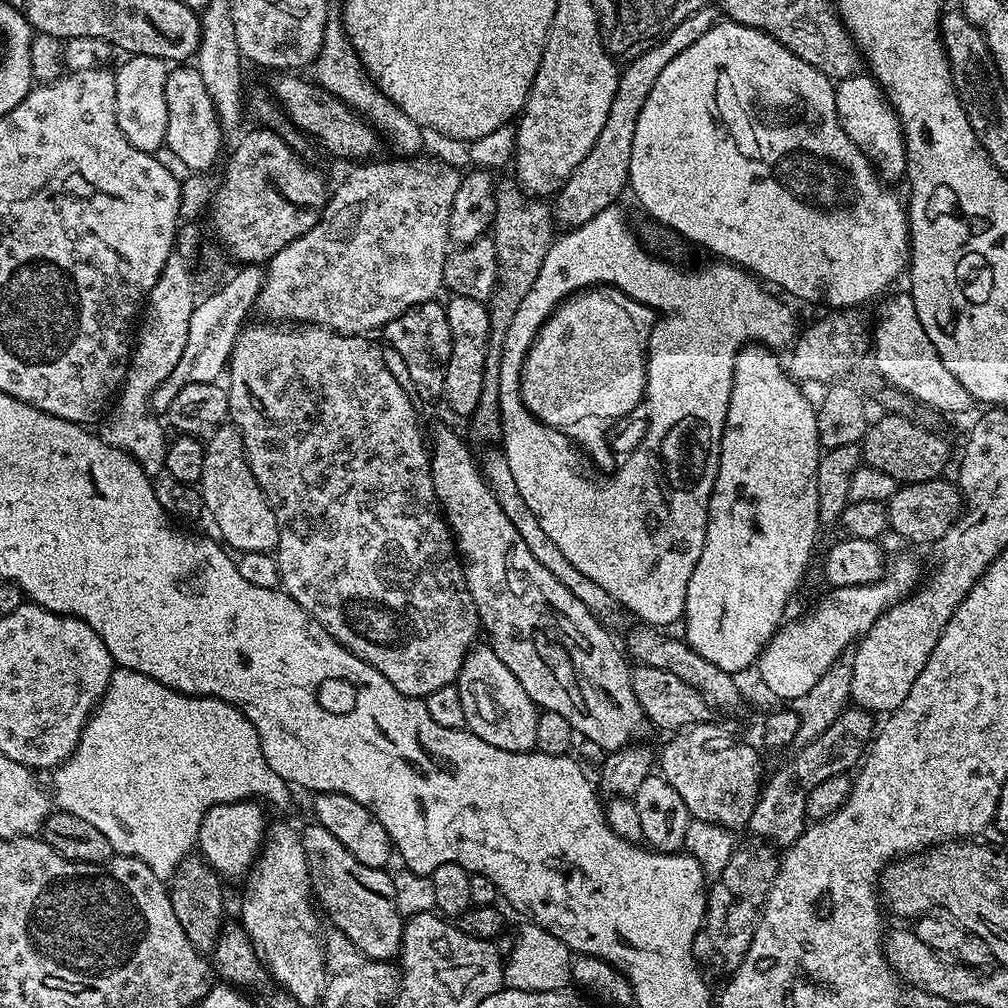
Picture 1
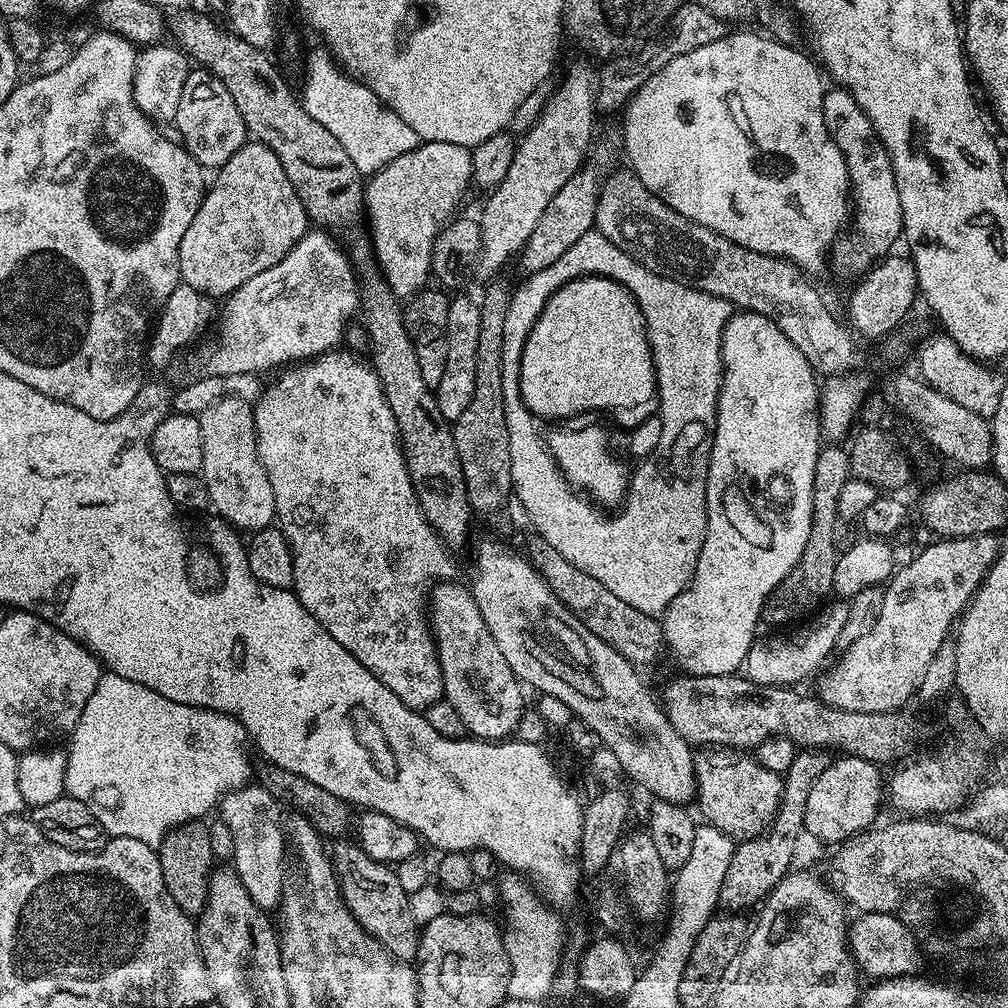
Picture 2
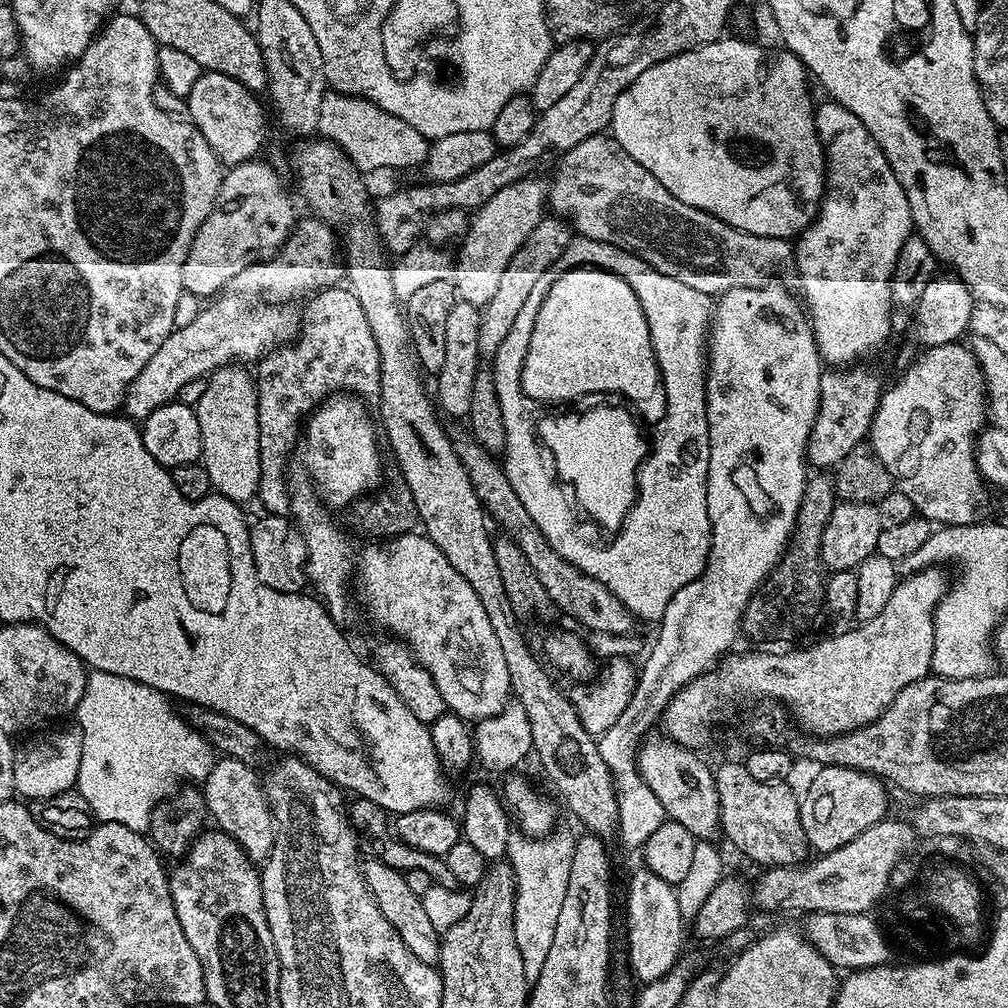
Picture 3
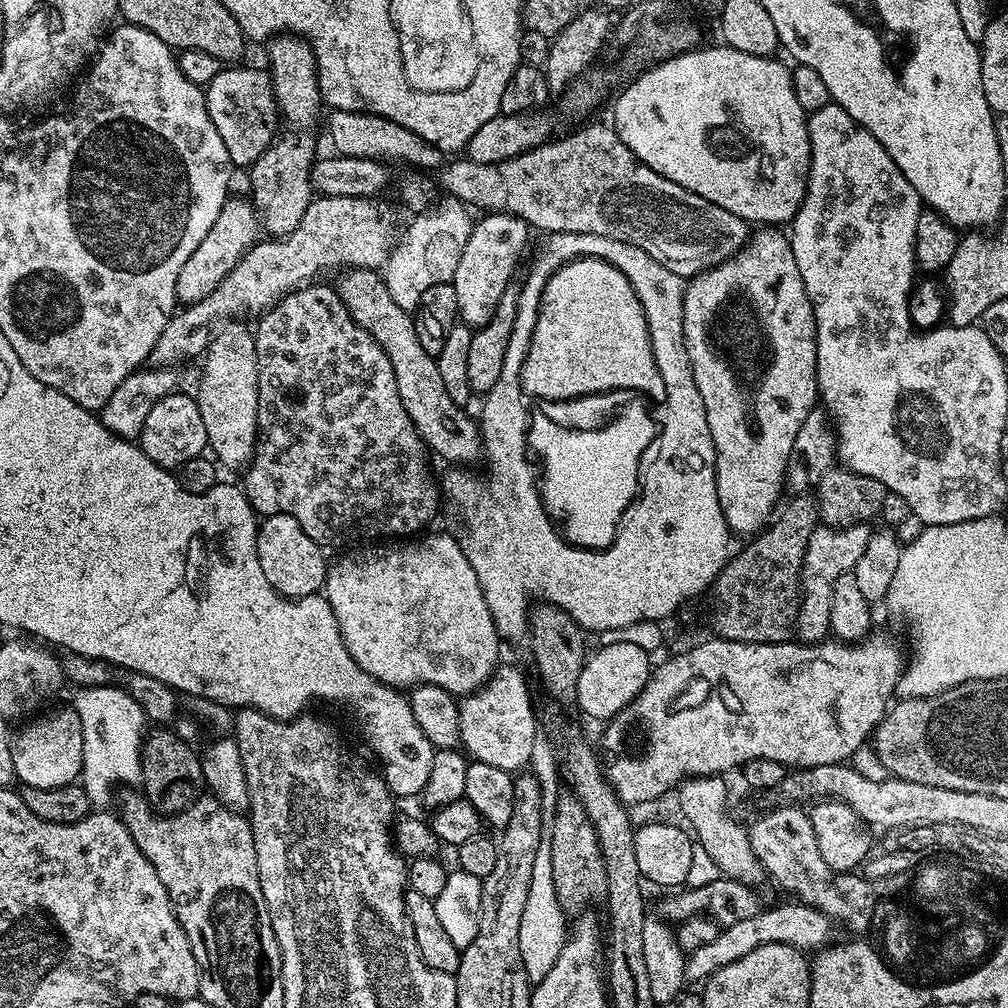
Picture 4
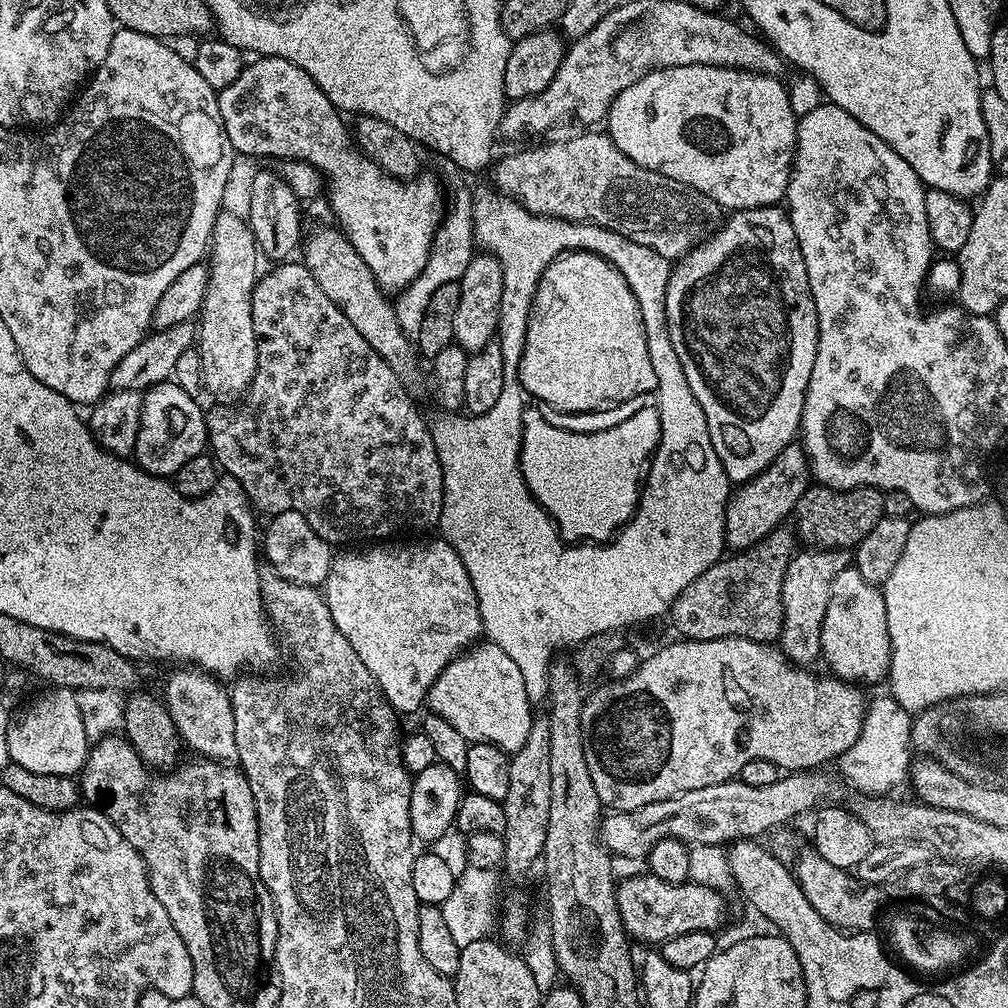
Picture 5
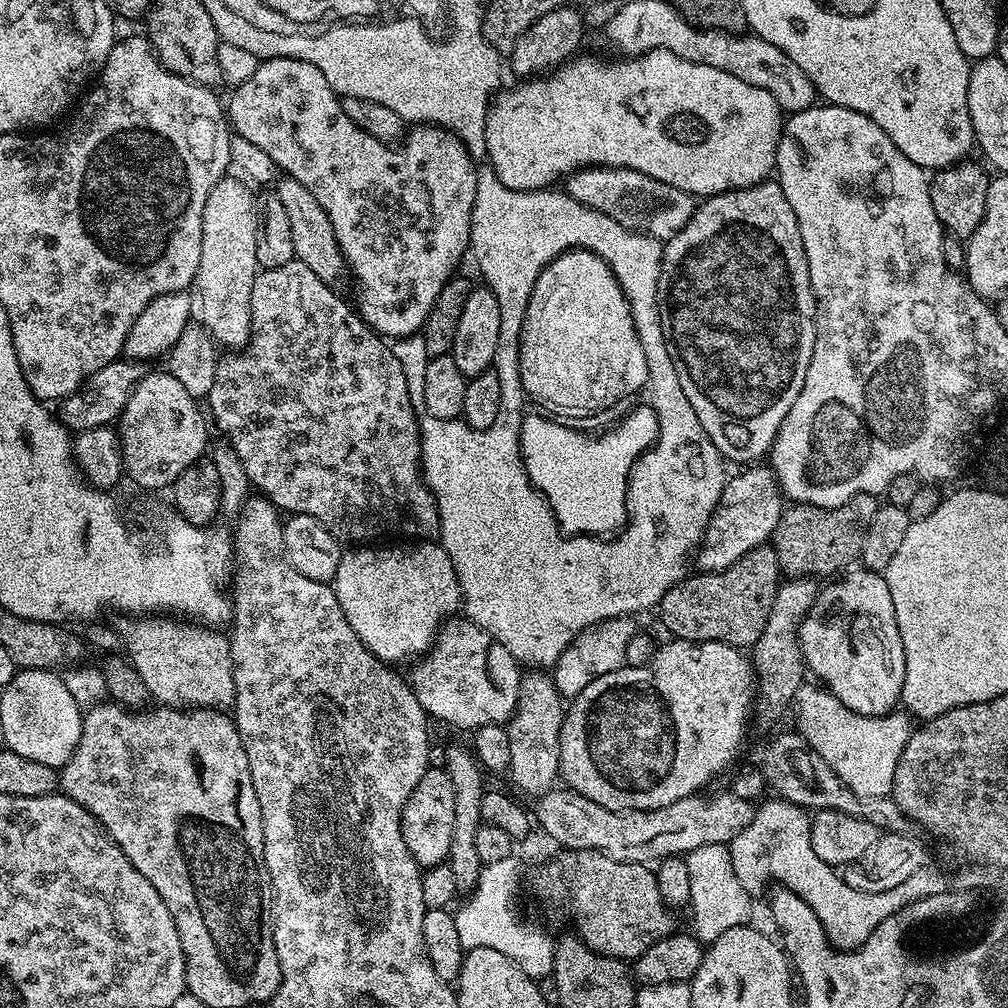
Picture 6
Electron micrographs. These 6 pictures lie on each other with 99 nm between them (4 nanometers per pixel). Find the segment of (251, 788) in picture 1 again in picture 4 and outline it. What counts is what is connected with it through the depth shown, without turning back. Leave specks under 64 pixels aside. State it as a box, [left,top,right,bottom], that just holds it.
[74,684,146,810]

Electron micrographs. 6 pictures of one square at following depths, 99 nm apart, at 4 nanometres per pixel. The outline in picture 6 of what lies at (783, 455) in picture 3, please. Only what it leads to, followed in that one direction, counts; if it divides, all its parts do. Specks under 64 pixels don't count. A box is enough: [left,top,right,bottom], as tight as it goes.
[656,178,816,466]

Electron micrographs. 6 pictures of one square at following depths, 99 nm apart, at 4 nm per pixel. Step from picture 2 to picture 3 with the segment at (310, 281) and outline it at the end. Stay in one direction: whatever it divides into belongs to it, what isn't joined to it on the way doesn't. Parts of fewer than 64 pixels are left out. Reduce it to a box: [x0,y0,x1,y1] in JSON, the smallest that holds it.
[122,295,298,422]

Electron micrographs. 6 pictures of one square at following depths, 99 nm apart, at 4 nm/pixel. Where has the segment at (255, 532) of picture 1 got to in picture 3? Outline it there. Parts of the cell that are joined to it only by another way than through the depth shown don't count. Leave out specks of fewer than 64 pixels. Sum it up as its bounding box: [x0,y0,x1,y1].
[194,363,260,505]

